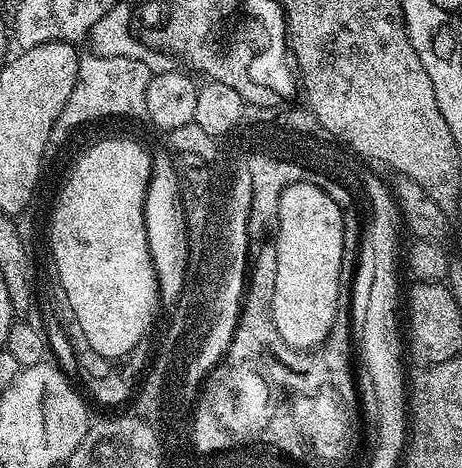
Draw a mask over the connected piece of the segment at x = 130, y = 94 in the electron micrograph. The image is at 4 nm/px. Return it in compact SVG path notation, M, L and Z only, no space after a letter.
M127 57L82 58L75 89L71 89L71 97L67 105L63 105L63 113L59 113L51 129L50 144L57 145L63 142L76 127L81 127L84 123L93 123L96 119L113 119L116 115L144 116L150 78L151 72L147 65L143 65L143 61L131 61Z

